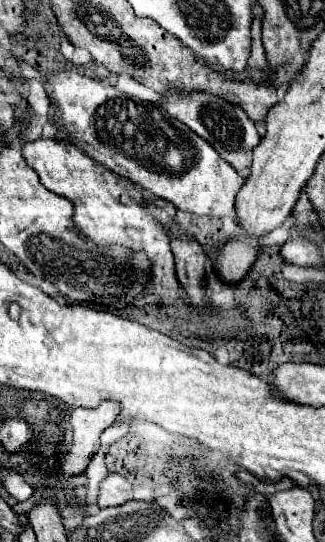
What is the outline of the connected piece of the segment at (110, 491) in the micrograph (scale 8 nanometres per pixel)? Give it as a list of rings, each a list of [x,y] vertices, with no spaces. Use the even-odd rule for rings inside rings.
[[[110,473],[98,485],[98,507],[116,507],[132,499],[132,485],[128,479],[120,477],[118,473]]]

